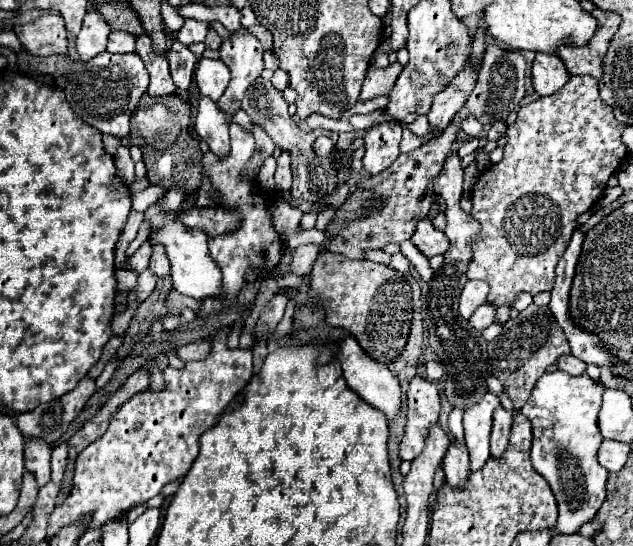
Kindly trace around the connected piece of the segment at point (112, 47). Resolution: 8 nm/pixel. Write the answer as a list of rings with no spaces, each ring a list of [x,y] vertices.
[[[110,32],[108,36],[108,52],[134,52],[134,36],[126,32]]]

